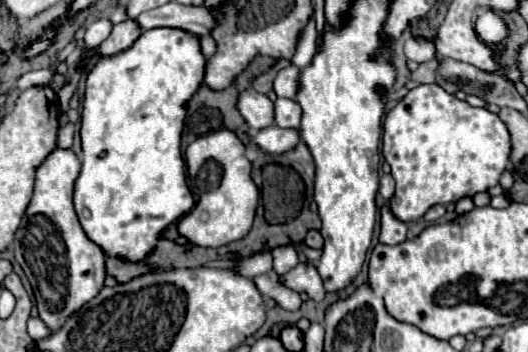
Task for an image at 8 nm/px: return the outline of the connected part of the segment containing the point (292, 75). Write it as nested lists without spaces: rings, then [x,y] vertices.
[[[296,67],[278,71],[278,75],[274,79],[274,91],[278,97],[294,99],[296,89],[298,89],[298,73],[300,73],[300,69],[296,69]]]

